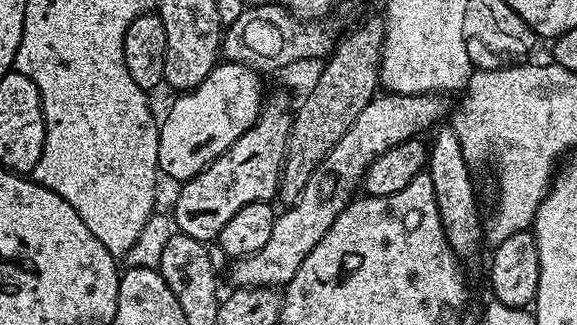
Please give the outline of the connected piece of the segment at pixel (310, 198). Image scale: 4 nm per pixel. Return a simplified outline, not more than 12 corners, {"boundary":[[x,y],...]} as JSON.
{"boundary":[[378,94],[274,217],[256,254],[229,265],[238,288],[285,286],[404,142],[406,108]]}

